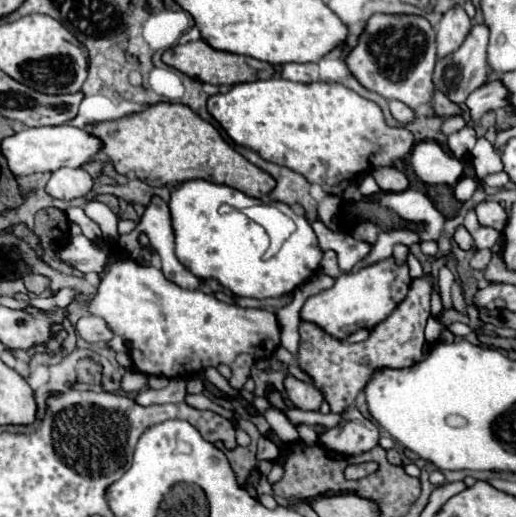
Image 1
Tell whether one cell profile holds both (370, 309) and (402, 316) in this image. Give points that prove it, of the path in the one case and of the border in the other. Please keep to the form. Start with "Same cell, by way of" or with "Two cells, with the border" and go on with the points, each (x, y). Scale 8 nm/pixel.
Two cells, with the border (370, 331), (374, 326), (383, 322), (394, 311), (394, 308), (406, 298), (413, 279)

